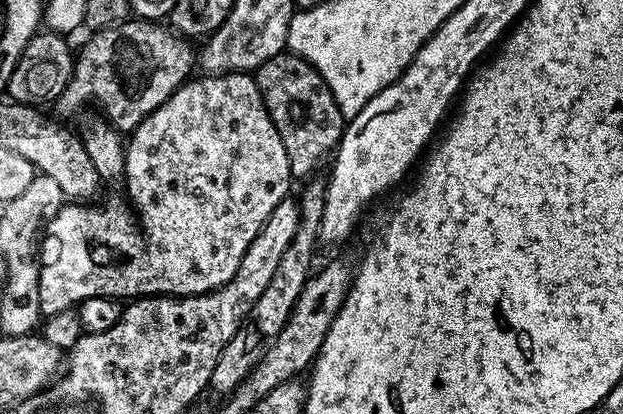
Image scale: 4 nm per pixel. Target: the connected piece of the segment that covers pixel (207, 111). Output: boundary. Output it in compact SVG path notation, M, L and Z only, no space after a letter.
M219 73L216 75L201 75L201 78L190 79L171 94L167 100L160 105L151 115L147 115L128 134L125 145L125 175L123 186L129 192L137 213L141 216L141 229L145 232L145 245L137 241L129 221L120 217L113 209L100 209L96 203L65 203L62 204L58 213L48 218L47 233L57 240L57 257L50 259L46 265L40 266L37 275L37 286L39 287L39 303L41 312L45 317L54 317L64 309L73 309L87 300L89 297L112 297L114 299L137 299L142 295L161 295L166 290L172 291L179 297L190 297L200 293L210 293L221 285L227 284L239 271L239 263L243 263L243 255L247 247L251 247L251 239L259 235L259 231L265 226L265 221L275 211L277 204L290 192L289 181L291 174L287 163L287 151L283 151L283 143L279 139L279 131L269 118L269 112L265 109L265 100L256 80L248 73Z

